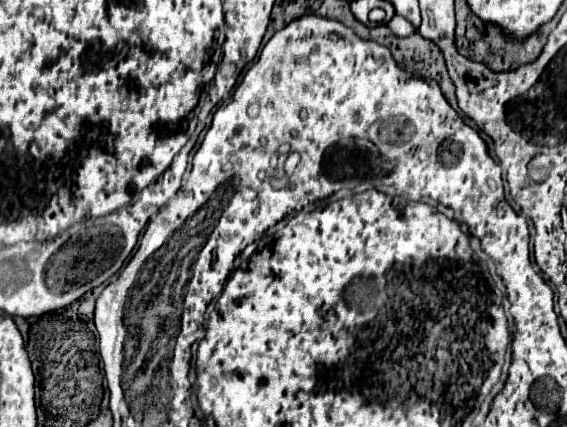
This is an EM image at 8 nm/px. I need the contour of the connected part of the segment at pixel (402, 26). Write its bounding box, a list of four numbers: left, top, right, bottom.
[388,17,416,37]

